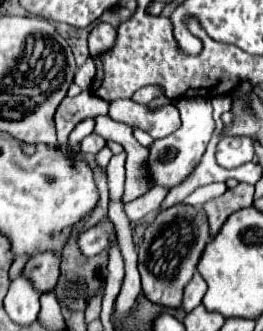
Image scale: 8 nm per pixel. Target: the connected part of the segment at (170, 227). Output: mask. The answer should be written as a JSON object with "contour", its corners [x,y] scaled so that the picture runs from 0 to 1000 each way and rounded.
{"contour":[[[658,619],[597,650],[597,662],[559,680],[551,710],[529,734],[529,825],[544,891],[627,934],[688,927],[696,873],[734,837],[749,795],[779,740],[795,734],[795,674],[779,668],[772,625],[726,619]]]}

